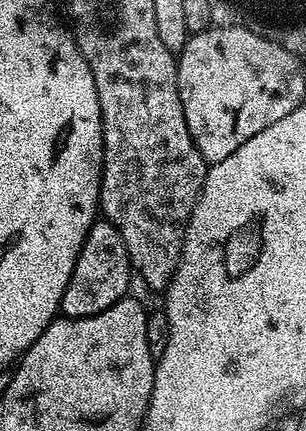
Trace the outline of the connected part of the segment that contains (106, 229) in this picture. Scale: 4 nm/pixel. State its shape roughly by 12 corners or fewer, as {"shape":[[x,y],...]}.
{"shape":[[96,222],[63,294],[68,320],[128,298],[131,258]]}

